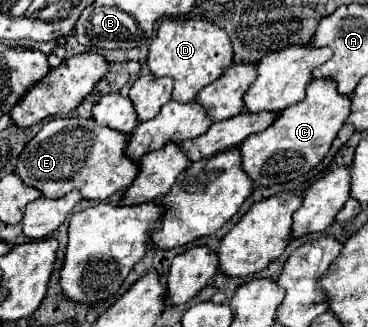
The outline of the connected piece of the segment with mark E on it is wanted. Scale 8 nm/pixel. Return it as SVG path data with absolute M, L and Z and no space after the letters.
M54 118L24 146L16 174L46 198L62 198L76 188L86 200L106 200L114 192L126 190L140 172L138 162L124 154L128 138L128 134L100 126L92 118Z

